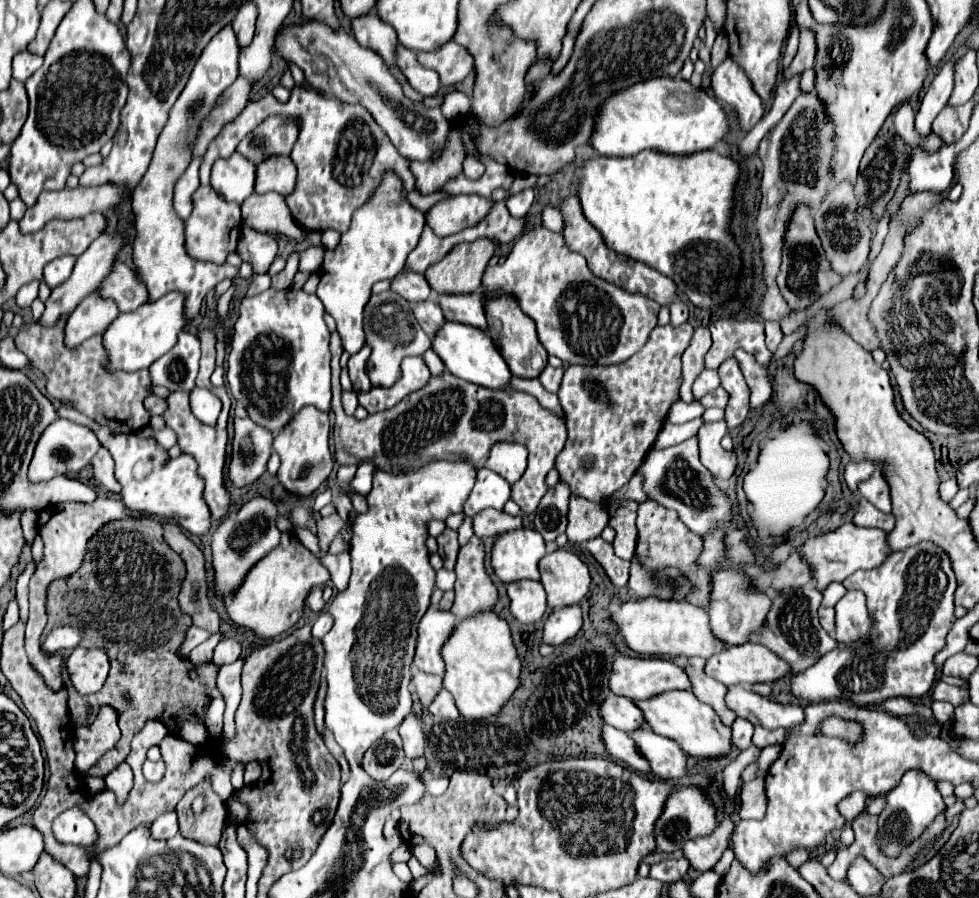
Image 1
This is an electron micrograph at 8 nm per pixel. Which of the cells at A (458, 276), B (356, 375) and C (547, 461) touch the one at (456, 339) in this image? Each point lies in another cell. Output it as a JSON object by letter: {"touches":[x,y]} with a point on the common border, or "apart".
{"A":"apart","B":"apart","C":{"touches":[474,383]}}

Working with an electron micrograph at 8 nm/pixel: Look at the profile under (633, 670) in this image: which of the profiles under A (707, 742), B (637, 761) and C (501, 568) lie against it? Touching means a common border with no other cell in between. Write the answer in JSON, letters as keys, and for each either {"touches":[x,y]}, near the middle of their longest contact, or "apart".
{"A":{"touches":[661,693]},"B":"apart","C":"apart"}

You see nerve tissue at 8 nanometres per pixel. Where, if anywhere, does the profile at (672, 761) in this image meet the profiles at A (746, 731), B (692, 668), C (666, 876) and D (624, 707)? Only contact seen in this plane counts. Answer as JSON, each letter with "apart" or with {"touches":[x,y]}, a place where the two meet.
{"A":"apart","B":"apart","C":"apart","D":{"touches":[637,729]}}

